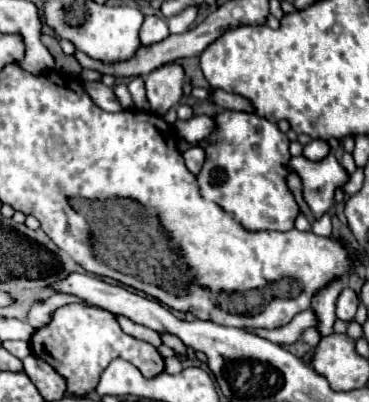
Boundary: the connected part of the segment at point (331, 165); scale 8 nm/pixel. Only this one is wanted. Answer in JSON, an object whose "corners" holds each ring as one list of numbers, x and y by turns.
{"corners":[[331,138,328,143,330,152,319,162,311,162,303,156,291,158,291,162,289,162,289,170,297,172,303,180,303,196,305,196,309,208,313,210,315,218,319,218,333,206,335,190,343,188,349,182,347,170,337,162,335,156,340,141]]}

